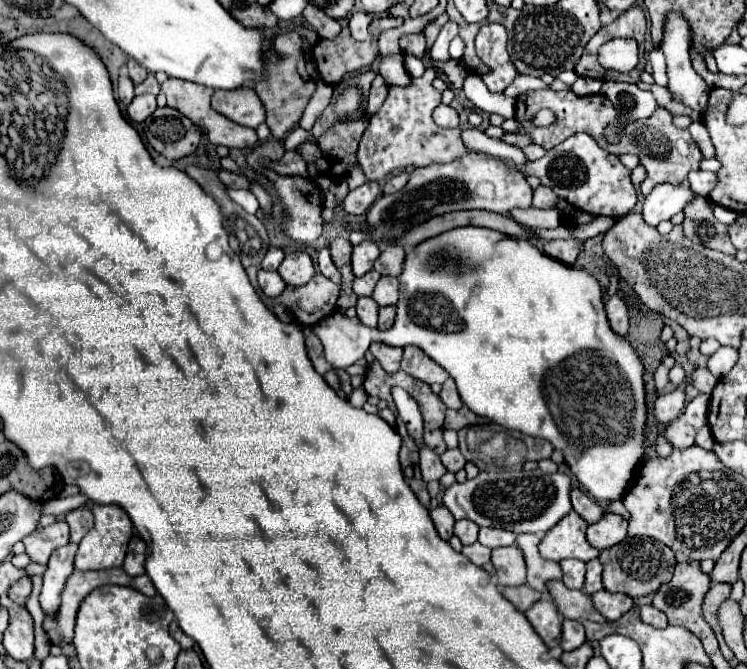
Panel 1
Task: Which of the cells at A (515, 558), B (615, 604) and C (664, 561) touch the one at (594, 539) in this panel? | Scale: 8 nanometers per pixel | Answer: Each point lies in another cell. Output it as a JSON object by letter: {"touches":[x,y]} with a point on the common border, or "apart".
{"A":"apart","B":"apart","C":{"touches":[614,544]}}

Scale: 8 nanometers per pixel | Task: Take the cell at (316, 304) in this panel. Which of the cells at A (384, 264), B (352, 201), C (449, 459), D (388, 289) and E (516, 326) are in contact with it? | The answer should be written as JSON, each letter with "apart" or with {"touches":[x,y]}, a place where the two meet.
{"A":"apart","B":"apart","C":"apart","D":"apart","E":{"touches":[323,319]}}

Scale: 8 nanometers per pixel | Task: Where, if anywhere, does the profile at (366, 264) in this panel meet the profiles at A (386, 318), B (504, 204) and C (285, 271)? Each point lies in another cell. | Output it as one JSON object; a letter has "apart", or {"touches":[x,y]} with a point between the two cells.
{"A":"apart","B":{"touches":[373,242]},"C":"apart"}

